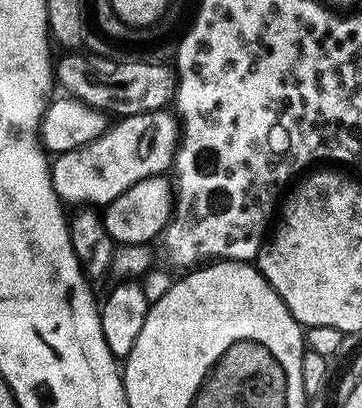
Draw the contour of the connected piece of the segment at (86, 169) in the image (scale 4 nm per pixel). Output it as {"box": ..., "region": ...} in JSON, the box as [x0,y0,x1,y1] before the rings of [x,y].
{"box":[51,109,182,205],"region":[[[165,109],[125,115],[118,121],[121,123],[109,126],[104,135],[93,143],[59,152],[51,160],[52,184],[58,197],[68,205],[107,205],[122,197],[130,185],[151,175],[165,174],[175,164],[182,141],[181,120],[170,112]]]}

